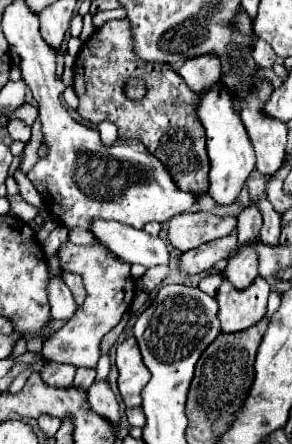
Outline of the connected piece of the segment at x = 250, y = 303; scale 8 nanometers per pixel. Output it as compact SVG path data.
M257 276L253 284L245 290L237 290L237 288L233 290L231 282L223 280L215 296L219 304L221 330L239 332L257 324L267 312L269 292L271 292L271 286L261 276Z

